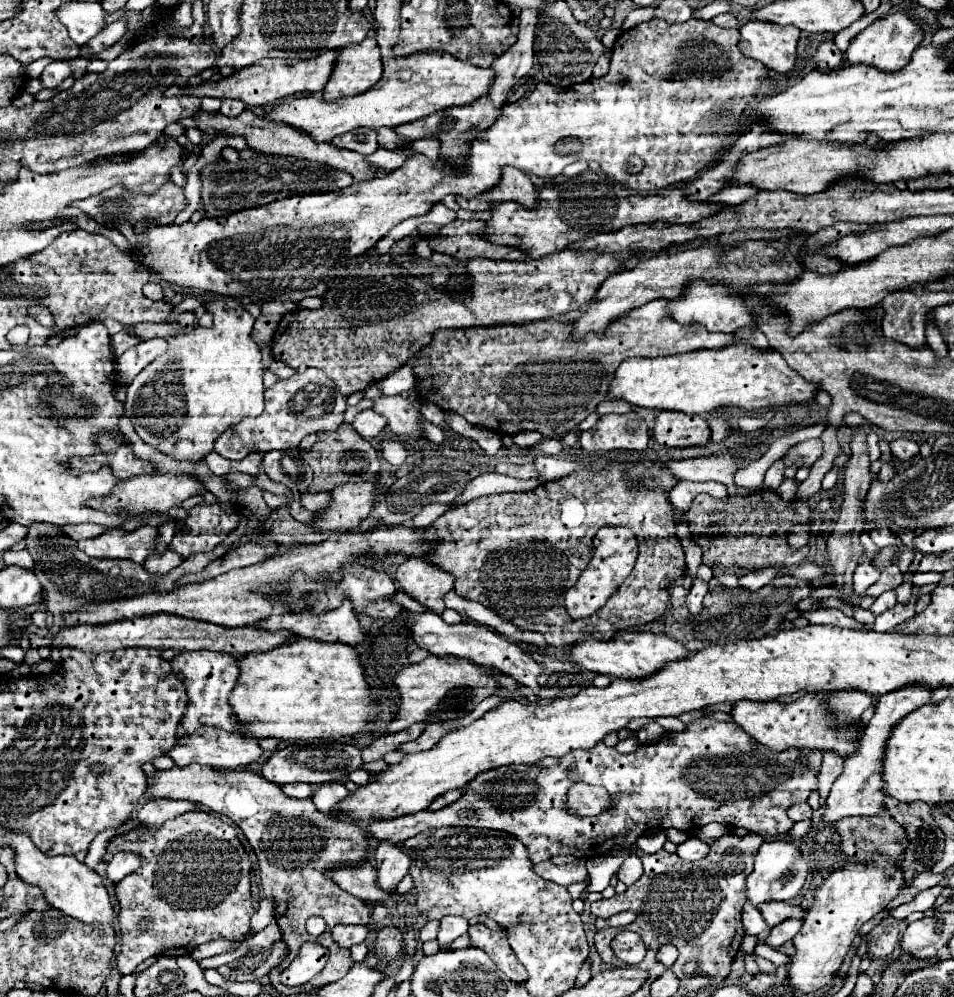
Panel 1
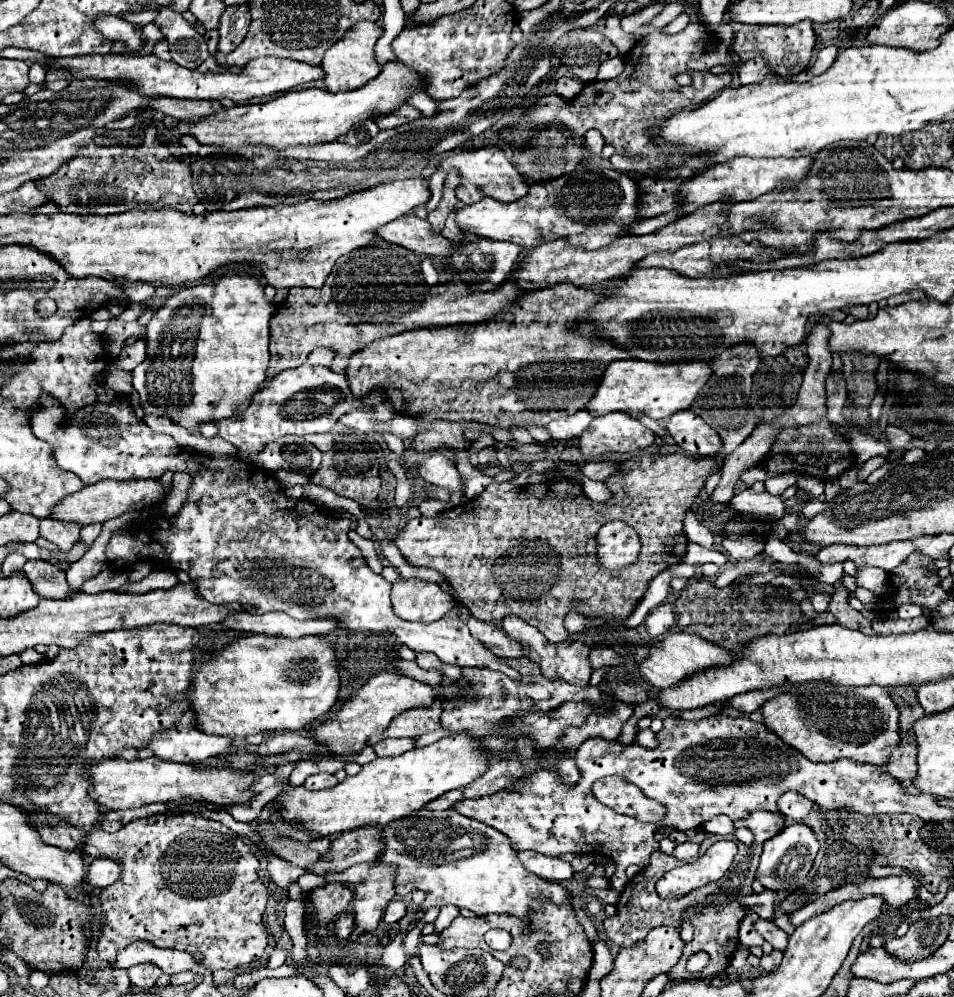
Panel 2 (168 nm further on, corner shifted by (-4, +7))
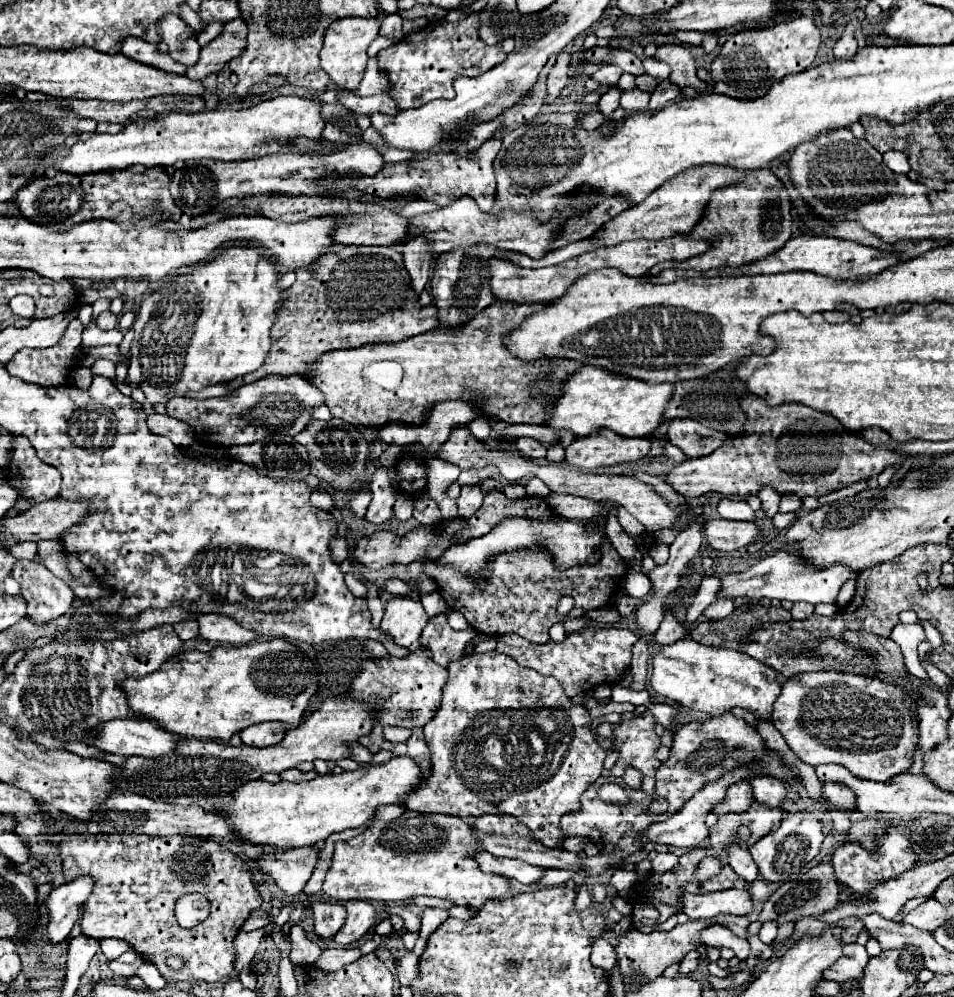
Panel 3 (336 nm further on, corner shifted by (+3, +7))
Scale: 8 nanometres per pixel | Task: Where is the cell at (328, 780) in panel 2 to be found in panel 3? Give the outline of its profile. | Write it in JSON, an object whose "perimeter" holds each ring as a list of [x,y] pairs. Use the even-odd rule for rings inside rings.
{"perimeter":[[[289,769],[289,771],[285,771],[285,773],[281,773],[281,777],[285,779],[285,781],[311,781],[311,779],[315,779],[319,773],[317,771],[307,771],[307,773],[303,773],[303,771],[299,771],[299,769]]]}

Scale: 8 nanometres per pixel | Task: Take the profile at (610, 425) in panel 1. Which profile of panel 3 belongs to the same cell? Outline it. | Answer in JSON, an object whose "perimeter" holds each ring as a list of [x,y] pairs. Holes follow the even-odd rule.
{"perimeter":[[[597,429],[591,435],[577,437],[565,449],[565,461],[581,469],[597,469],[637,461],[649,453],[649,437],[623,437],[611,429]]]}

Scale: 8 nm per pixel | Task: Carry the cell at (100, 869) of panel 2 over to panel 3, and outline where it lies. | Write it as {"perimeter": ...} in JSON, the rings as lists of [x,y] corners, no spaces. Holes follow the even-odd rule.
{"perimeter":[[[77,877],[73,881],[53,887],[47,899],[49,913],[51,913],[47,937],[53,943],[59,943],[65,937],[69,937],[73,925],[79,919],[79,913],[81,913],[79,909],[83,907],[91,891],[93,891],[93,877]]]}

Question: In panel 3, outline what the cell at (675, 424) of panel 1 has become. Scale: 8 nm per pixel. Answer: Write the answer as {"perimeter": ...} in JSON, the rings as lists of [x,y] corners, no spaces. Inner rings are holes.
{"perimeter":[[[673,419],[667,427],[667,439],[687,457],[701,457],[719,449],[727,435],[713,435],[693,419]]]}

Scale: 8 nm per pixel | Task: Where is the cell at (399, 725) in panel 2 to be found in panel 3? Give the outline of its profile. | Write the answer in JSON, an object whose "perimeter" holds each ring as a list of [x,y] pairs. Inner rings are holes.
{"perimeter":[[[425,649],[413,651],[405,659],[397,657],[385,657],[385,659],[369,659],[363,665],[363,671],[353,679],[349,693],[355,697],[365,697],[367,701],[381,701],[381,717],[377,721],[377,729],[373,729],[373,735],[361,737],[361,745],[371,749],[373,753],[381,749],[393,751],[393,755],[411,755],[419,761],[421,769],[431,767],[431,751],[423,737],[423,725],[433,717],[441,703],[441,689],[447,681],[447,669],[437,665]],[[383,725],[403,725],[411,731],[411,737],[405,743],[391,743],[383,737]]]}

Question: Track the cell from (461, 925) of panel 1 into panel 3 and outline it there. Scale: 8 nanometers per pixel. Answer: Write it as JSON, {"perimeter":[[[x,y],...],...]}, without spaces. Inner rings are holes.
{"perimeter":[[[427,907],[425,911],[423,911],[423,915],[421,915],[421,921],[423,921],[423,925],[421,925],[421,931],[419,931],[419,935],[421,935],[421,939],[429,939],[429,935],[445,921],[449,917],[449,913],[445,911],[445,909],[437,909],[437,907]]]}

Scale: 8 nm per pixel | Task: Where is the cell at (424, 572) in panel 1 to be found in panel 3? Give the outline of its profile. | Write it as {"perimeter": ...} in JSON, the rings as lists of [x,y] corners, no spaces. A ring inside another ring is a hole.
{"perimeter":[[[393,597],[387,601],[381,629],[385,629],[397,645],[409,647],[419,639],[427,621],[429,615],[417,597]]]}

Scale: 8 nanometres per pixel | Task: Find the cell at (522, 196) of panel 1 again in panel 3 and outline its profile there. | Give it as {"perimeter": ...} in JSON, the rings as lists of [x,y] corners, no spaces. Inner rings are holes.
{"perimeter":[[[499,139],[485,141],[479,149],[469,151],[467,155],[457,155],[455,151],[437,151],[437,153],[425,153],[417,159],[403,161],[403,163],[391,163],[385,165],[375,177],[363,177],[353,187],[359,191],[365,191],[373,197],[393,199],[393,197],[421,197],[431,199],[439,205],[453,205],[459,197],[469,195],[477,201],[479,209],[489,213],[497,201],[497,185],[495,185],[495,169],[493,161],[495,155],[501,149]]]}

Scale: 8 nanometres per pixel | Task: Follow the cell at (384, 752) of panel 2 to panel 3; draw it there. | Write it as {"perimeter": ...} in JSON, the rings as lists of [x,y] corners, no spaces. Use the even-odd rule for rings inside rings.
{"perimeter":[[[353,743],[351,745],[351,759],[359,761],[359,763],[371,763],[373,753],[367,747],[363,747],[361,743]]]}

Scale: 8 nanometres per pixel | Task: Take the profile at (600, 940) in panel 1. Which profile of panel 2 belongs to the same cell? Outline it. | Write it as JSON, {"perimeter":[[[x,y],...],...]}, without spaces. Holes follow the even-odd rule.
{"perimeter":[[[756,811],[756,813],[750,813],[748,817],[744,819],[736,819],[734,821],[734,827],[750,827],[752,833],[756,835],[756,841],[752,847],[746,847],[742,845],[736,837],[728,837],[732,841],[738,843],[738,857],[736,857],[736,865],[732,867],[732,879],[730,879],[730,873],[724,875],[720,881],[716,883],[708,883],[696,891],[692,891],[690,895],[682,897],[682,899],[660,899],[656,895],[656,881],[670,869],[678,867],[678,861],[670,855],[664,855],[664,853],[652,853],[650,857],[650,863],[648,867],[644,867],[634,879],[628,881],[624,893],[620,895],[620,901],[618,901],[618,915],[616,917],[608,917],[604,921],[604,935],[610,943],[616,943],[618,947],[626,947],[626,945],[634,945],[638,941],[642,941],[650,929],[654,927],[660,927],[660,925],[670,925],[670,927],[680,927],[684,921],[690,921],[694,925],[694,941],[686,943],[684,947],[684,961],[680,961],[678,965],[674,965],[674,969],[670,971],[670,977],[674,981],[702,981],[702,979],[710,979],[712,975],[718,975],[722,973],[728,963],[730,963],[730,957],[738,945],[738,923],[742,921],[744,917],[744,909],[736,903],[736,897],[740,895],[750,895],[752,893],[752,881],[754,881],[754,875],[756,875],[756,869],[758,869],[758,861],[760,861],[760,853],[762,853],[762,843],[770,837],[774,837],[776,833],[780,833],[780,829],[784,829],[786,825],[786,819],[782,813],[768,813],[768,811]],[[698,951],[704,951],[710,955],[710,963],[708,963],[708,977],[700,977],[696,973],[688,973],[686,971],[686,961],[698,953]]]}

